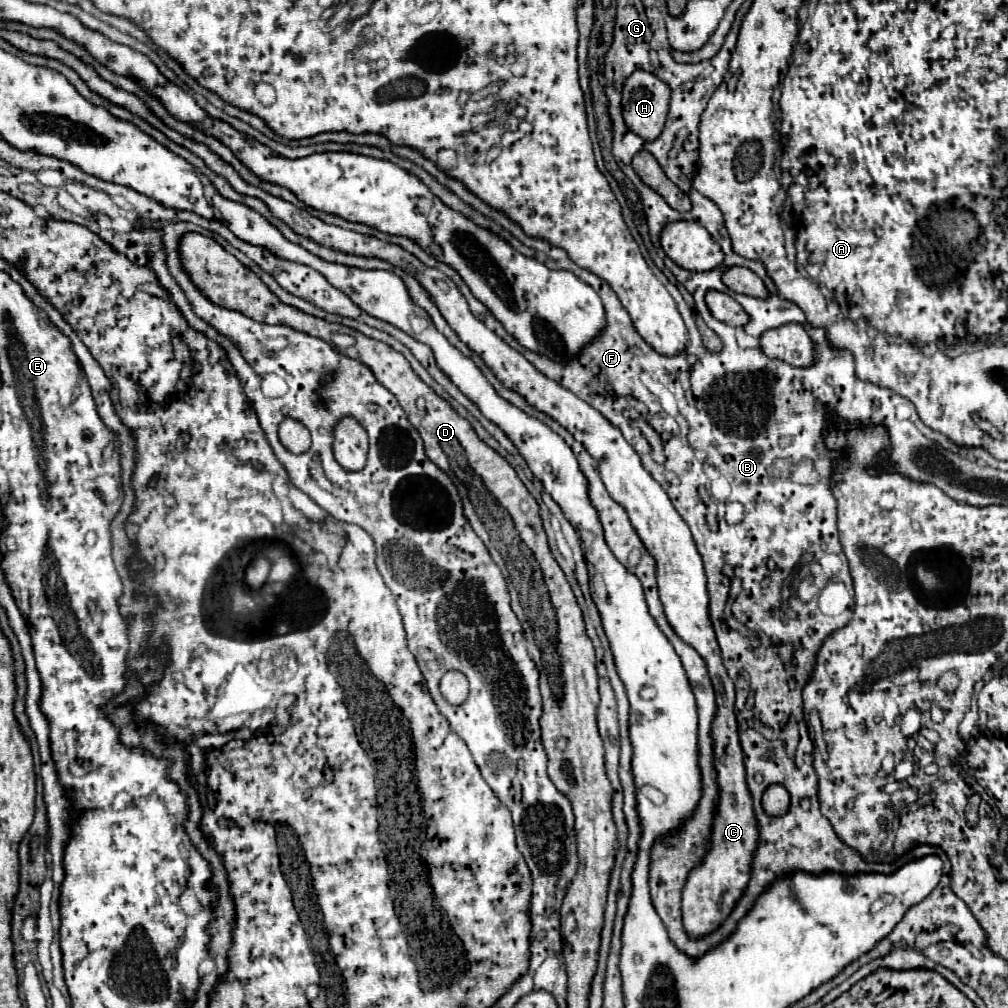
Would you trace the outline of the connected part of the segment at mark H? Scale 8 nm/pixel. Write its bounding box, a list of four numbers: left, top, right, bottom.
[622,70,670,140]

